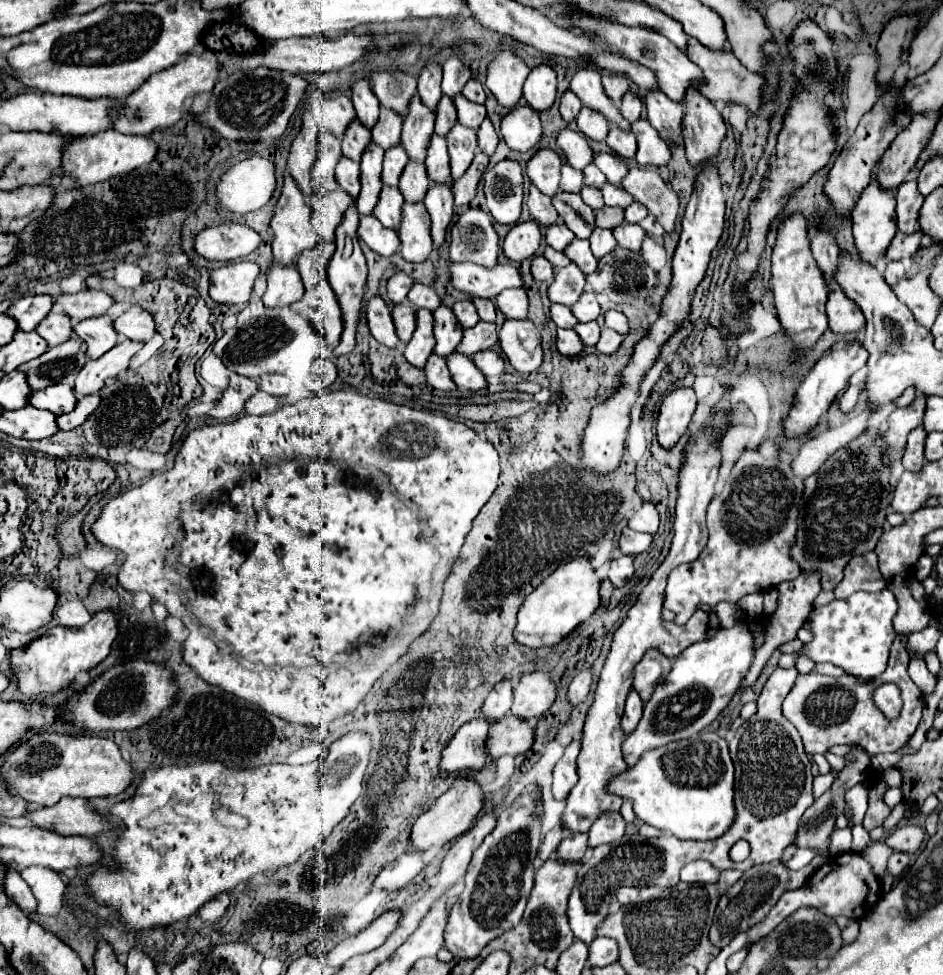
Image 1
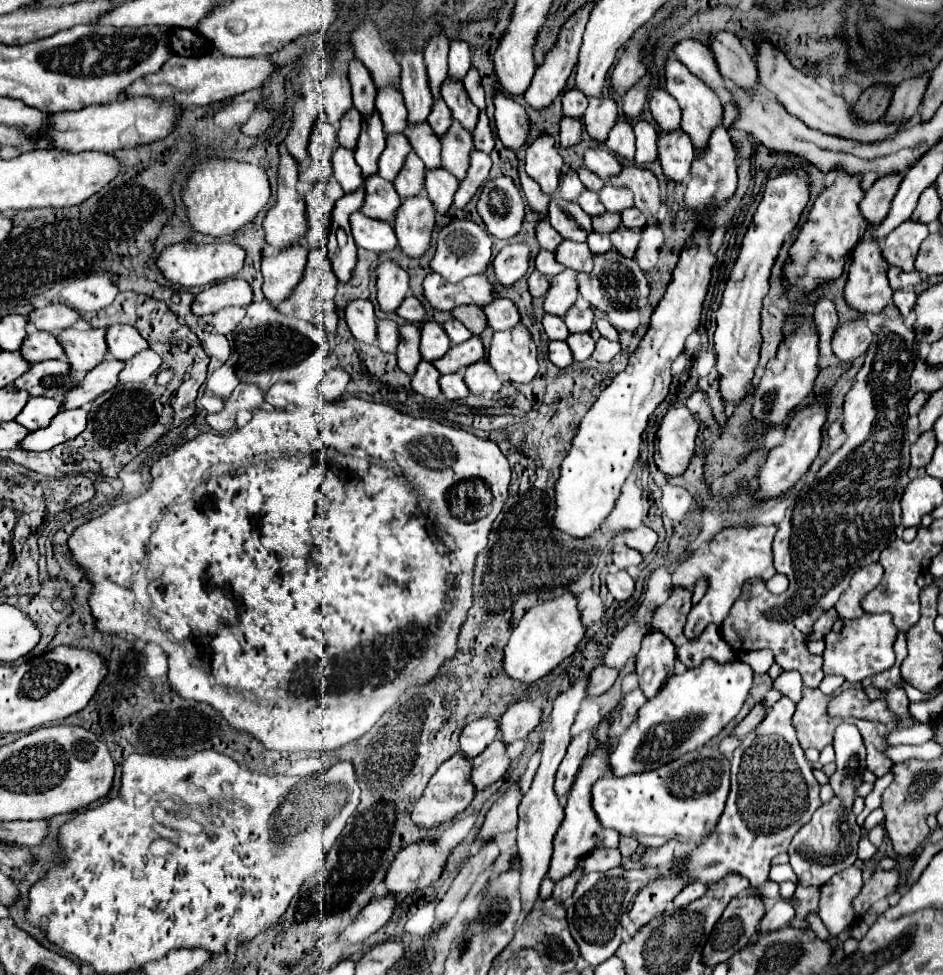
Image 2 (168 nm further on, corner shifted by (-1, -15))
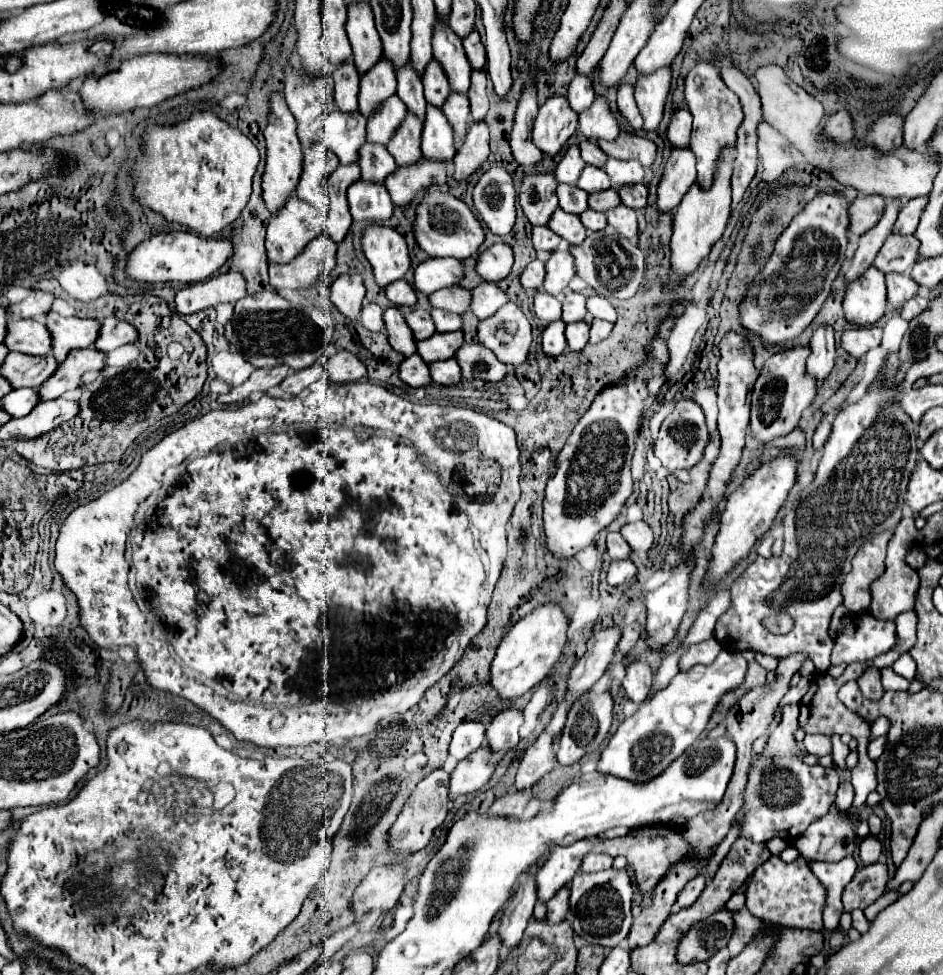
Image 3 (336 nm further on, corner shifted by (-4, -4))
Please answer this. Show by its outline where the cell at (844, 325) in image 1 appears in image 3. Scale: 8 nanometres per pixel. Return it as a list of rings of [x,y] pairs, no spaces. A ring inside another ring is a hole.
[[[872,325],[872,327],[856,327],[856,329],[848,329],[842,335],[840,345],[852,357],[862,357],[872,347],[878,347],[880,339],[882,339],[882,329],[876,327],[876,325]]]

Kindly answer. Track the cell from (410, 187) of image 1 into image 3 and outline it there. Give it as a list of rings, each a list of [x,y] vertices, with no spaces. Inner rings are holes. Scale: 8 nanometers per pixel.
[[[408,113],[388,145],[388,151],[396,159],[396,165],[414,165],[416,161],[420,161],[422,157],[420,135],[422,135],[420,121]]]

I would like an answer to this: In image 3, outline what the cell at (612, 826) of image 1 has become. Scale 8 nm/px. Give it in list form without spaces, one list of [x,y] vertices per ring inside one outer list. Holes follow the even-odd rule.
[[[588,853],[582,861],[582,871],[584,873],[598,873],[598,871],[604,871],[604,869],[610,869],[612,867],[612,857],[604,855],[604,853]]]

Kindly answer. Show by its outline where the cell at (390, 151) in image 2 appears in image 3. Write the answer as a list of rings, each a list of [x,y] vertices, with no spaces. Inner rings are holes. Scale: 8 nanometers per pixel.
[[[392,95],[388,101],[382,103],[382,107],[368,119],[368,141],[388,145],[392,139],[392,133],[400,127],[400,121],[406,117],[406,105],[400,101],[400,97]]]

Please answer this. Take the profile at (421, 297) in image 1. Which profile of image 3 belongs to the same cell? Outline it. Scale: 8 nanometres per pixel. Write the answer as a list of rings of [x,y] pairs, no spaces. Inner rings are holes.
[[[404,279],[388,285],[388,287],[386,287],[386,297],[388,297],[394,305],[400,305],[400,307],[402,307],[402,305],[404,305],[404,307],[412,307],[412,305],[416,305],[416,301],[418,301],[414,287],[412,287],[408,281],[404,281]]]

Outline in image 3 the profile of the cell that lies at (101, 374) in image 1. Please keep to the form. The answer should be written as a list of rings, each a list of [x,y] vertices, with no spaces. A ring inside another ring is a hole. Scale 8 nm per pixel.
[[[96,347],[72,351],[68,359],[58,367],[58,371],[38,389],[40,397],[56,399],[66,391],[74,391],[82,387],[82,375],[88,371],[102,371],[106,361],[106,353],[98,351]]]

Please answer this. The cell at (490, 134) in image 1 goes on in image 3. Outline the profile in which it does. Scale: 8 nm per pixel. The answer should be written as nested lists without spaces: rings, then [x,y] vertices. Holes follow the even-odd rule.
[[[472,71],[472,85],[468,91],[470,109],[474,121],[484,121],[488,113],[488,95],[486,95],[486,73],[484,71]]]

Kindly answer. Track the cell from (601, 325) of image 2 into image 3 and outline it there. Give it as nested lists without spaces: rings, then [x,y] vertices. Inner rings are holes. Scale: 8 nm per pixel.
[[[594,295],[588,299],[588,311],[596,317],[596,319],[606,319],[610,323],[616,323],[616,311],[614,307],[608,303],[608,299]]]

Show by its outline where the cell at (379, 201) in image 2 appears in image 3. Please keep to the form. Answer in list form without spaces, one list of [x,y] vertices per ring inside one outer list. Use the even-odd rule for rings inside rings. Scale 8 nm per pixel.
[[[364,143],[360,149],[360,163],[362,167],[362,179],[364,181],[376,181],[382,183],[386,177],[390,177],[396,171],[396,161],[388,153],[384,145],[374,145],[374,143]]]

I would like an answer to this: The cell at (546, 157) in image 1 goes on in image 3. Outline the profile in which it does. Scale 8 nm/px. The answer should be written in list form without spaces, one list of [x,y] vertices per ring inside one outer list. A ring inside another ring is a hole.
[[[566,97],[548,99],[534,121],[532,141],[544,155],[556,157],[566,141],[574,135],[578,127],[578,115],[570,109]]]

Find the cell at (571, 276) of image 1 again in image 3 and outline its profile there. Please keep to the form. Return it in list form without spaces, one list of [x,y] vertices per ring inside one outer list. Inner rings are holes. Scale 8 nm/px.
[[[566,247],[556,249],[550,259],[546,261],[546,281],[544,281],[544,291],[562,297],[564,289],[570,285],[572,277],[576,275],[572,253]]]

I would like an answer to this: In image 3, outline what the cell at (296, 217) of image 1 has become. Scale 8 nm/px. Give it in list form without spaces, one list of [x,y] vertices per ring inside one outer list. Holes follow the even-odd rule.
[[[272,93],[270,107],[272,109],[270,109],[270,117],[268,117],[268,127],[264,131],[268,159],[266,159],[266,173],[262,179],[262,189],[264,189],[266,207],[270,209],[272,215],[276,215],[284,207],[284,201],[288,197],[292,197],[292,193],[296,191],[296,185],[298,185],[298,179],[302,173],[302,151],[300,151],[300,141],[296,135],[296,119],[284,101],[284,95]]]

